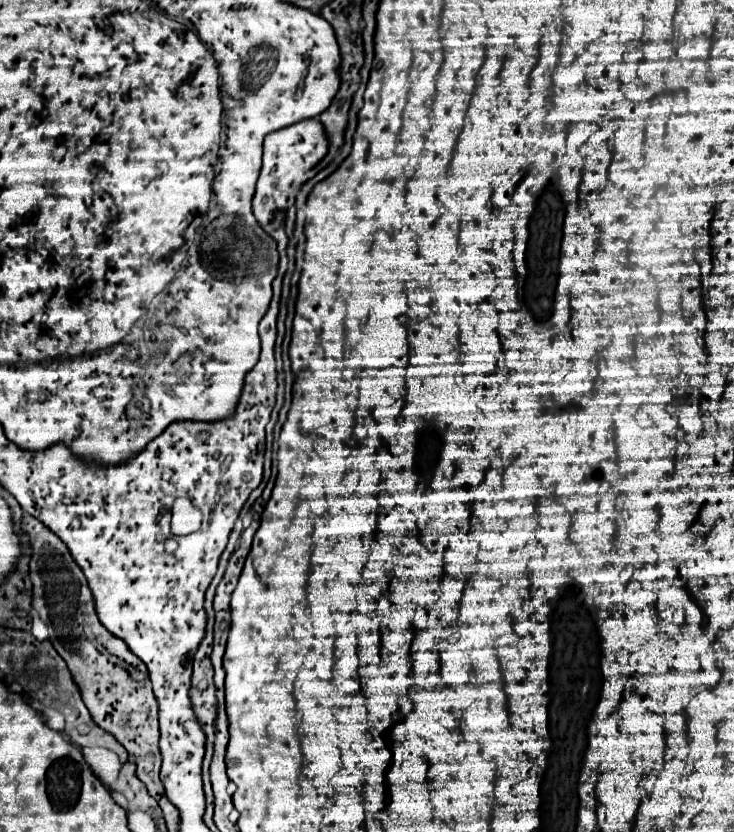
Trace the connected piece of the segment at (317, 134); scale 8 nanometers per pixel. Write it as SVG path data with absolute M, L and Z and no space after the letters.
M304 119L300 123L294 123L292 127L270 133L264 137L264 157L258 183L282 183L282 187L286 187L288 191L290 185L300 175L304 175L326 155L326 151L328 151L328 141L322 123L318 119Z

